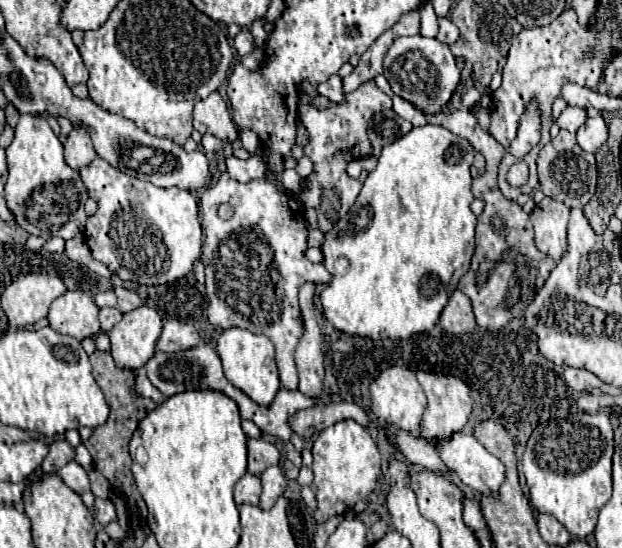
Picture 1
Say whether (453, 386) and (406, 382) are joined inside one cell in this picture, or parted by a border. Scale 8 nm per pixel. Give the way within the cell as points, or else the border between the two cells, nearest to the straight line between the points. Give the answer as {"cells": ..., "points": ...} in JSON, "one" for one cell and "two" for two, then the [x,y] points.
{"cells":"two","points":[[416,372],[417,379],[419,380],[419,383],[421,384],[421,387],[423,388],[423,391],[426,395],[426,409],[422,416],[420,436]]}

